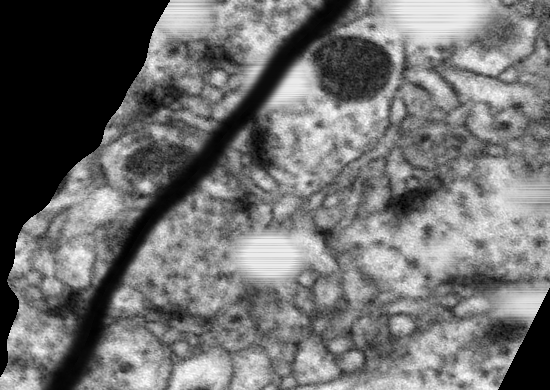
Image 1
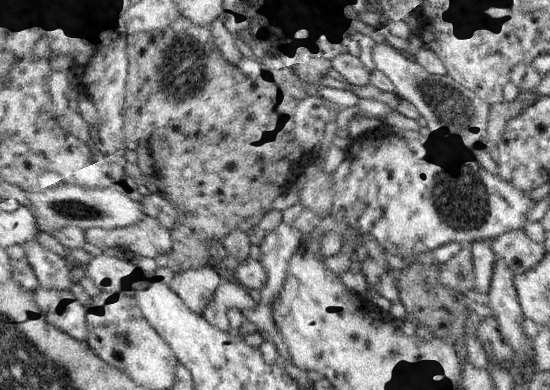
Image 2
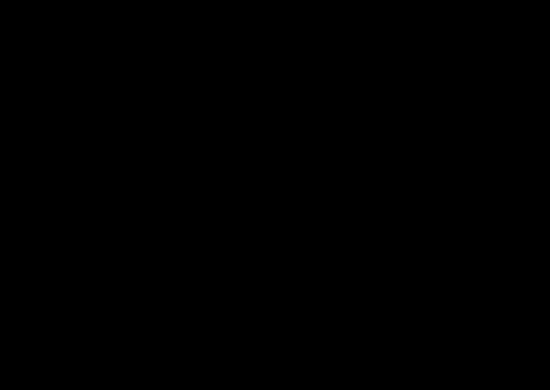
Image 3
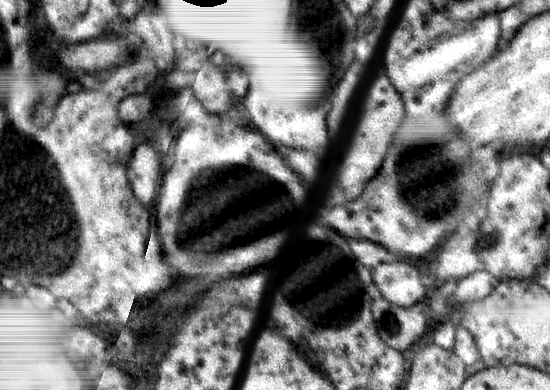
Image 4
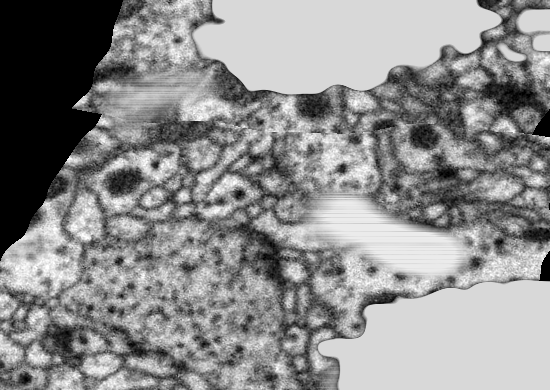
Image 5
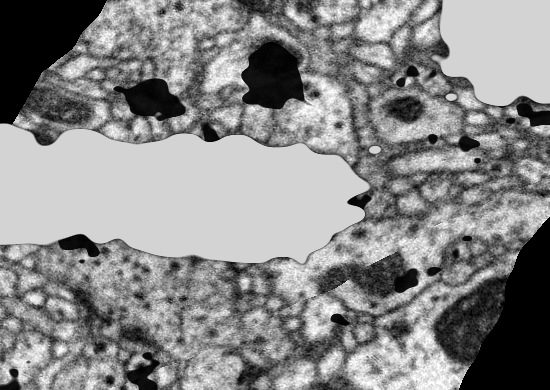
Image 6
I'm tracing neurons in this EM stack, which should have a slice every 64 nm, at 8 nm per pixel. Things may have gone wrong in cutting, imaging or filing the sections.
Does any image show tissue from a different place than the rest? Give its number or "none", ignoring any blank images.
4

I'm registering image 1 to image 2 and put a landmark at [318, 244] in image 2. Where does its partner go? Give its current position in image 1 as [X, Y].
[328, 213]

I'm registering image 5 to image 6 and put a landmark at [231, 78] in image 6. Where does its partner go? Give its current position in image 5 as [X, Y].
[218, 107]

